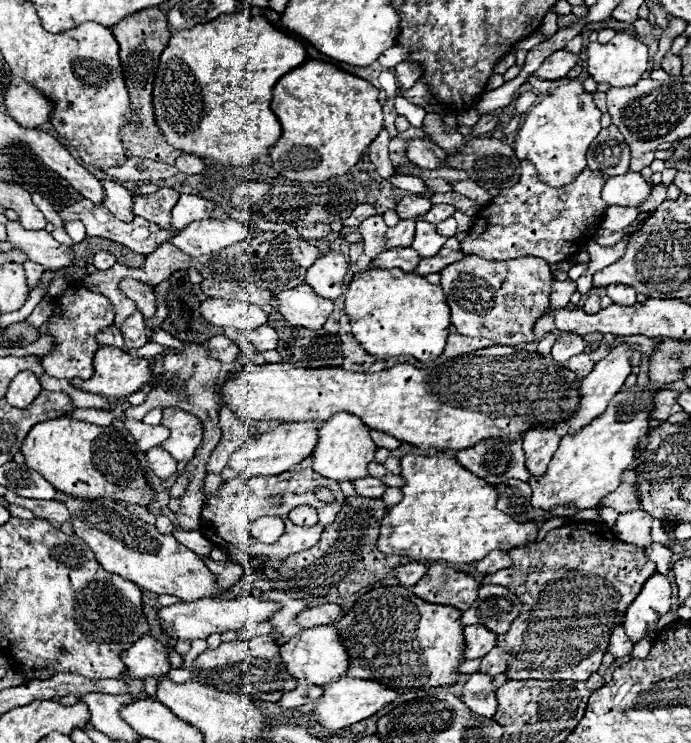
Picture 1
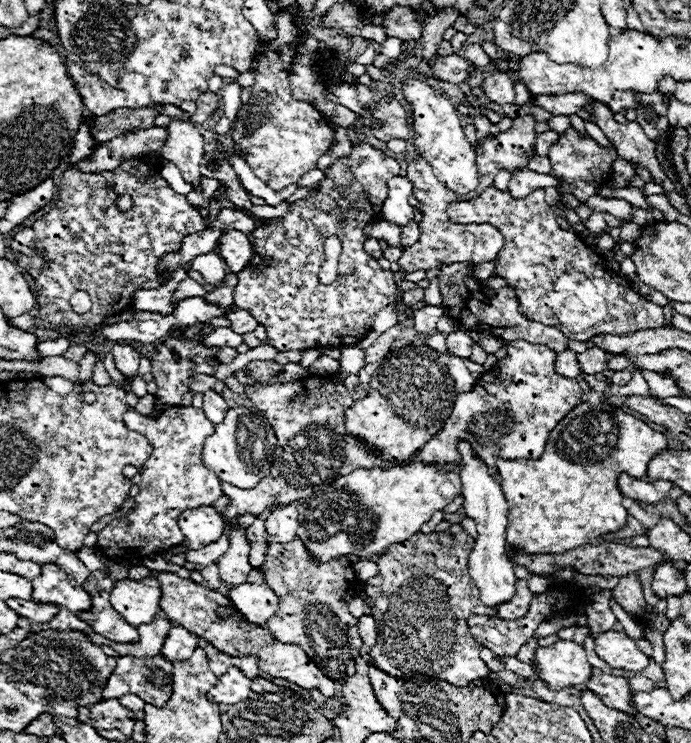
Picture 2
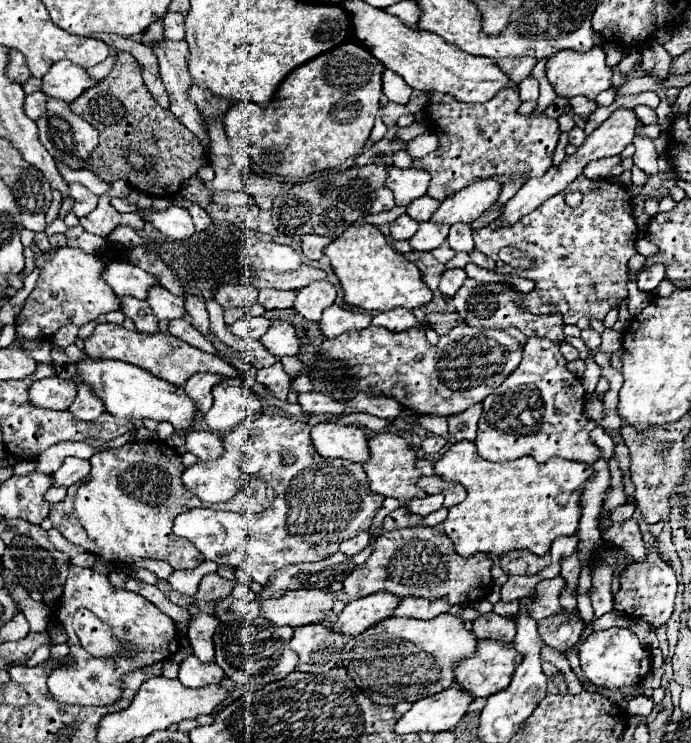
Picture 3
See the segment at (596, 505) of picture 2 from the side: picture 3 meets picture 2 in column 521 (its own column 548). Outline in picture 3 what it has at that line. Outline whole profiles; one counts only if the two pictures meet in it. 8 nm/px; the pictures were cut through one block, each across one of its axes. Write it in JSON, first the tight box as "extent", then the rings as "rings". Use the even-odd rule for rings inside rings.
{"extent":[434,440,594,558],"rings":[[[460,440],[448,448],[448,452],[434,462],[436,476],[446,482],[458,482],[466,488],[466,500],[458,506],[448,508],[448,518],[444,524],[444,534],[452,538],[456,552],[464,558],[472,554],[496,554],[502,556],[512,550],[530,550],[536,556],[544,556],[550,550],[550,544],[560,536],[572,536],[578,530],[580,520],[580,494],[584,482],[594,474],[592,466],[584,466],[580,462],[550,458],[546,462],[536,462],[532,456],[522,456],[510,462],[488,462],[478,456],[476,446],[468,440]]]}

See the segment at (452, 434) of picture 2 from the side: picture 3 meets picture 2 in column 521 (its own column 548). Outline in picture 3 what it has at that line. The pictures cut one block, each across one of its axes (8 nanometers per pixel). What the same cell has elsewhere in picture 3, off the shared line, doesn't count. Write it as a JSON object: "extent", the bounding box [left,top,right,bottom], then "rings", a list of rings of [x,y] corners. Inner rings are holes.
{"extent":[474,338,602,466],"rings":[[[528,338],[520,366],[482,402],[484,410],[474,440],[478,454],[490,462],[530,454],[538,462],[558,456],[592,466],[602,450],[590,440],[590,432],[598,424],[584,412],[584,398],[586,390],[580,378],[566,370],[560,344],[544,338]]]}

